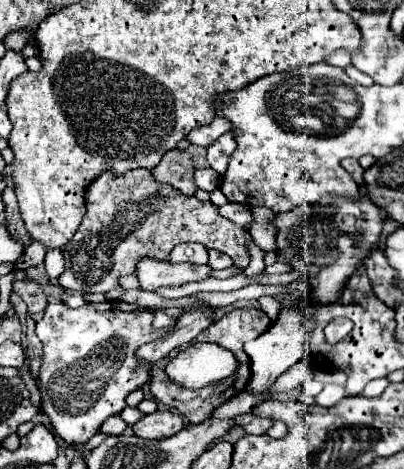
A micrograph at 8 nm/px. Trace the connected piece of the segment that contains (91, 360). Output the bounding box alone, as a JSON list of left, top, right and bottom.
[36,300,174,446]

